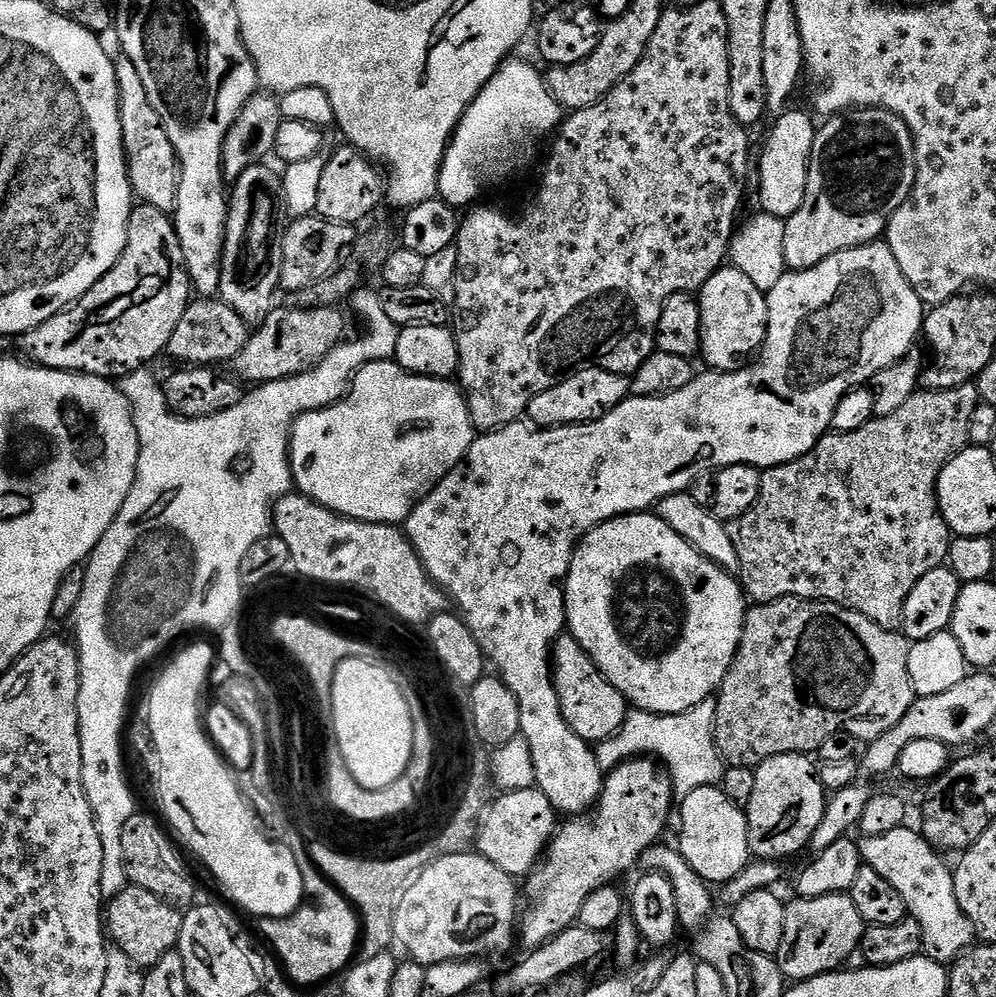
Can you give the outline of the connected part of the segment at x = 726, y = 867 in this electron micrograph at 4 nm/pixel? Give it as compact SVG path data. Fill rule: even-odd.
M723 787L699 788L678 804L678 816L680 812L680 849L679 855L694 866L694 870L709 885L719 886L725 884L730 878L734 878L750 862L748 851L748 818L745 809L732 801L731 795L725 792Z

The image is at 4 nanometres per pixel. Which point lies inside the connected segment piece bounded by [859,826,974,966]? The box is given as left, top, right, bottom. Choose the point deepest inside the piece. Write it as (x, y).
(905, 858)

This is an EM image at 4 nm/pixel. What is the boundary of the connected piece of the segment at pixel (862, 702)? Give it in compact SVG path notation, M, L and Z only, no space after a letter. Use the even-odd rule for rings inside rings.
M787 596L781 600L771 600L769 604L753 603L744 614L744 629L740 645L736 651L734 662L721 682L716 702L716 722L712 733L716 739L716 749L725 765L732 768L755 769L762 762L782 754L816 754L819 753L822 742L830 738L830 734L845 732L857 742L877 740L886 730L890 730L910 710L917 698L914 686L910 682L910 641L903 631L883 628L870 618L858 614L849 608L837 604L827 604L825 600L799 600L796 596Z

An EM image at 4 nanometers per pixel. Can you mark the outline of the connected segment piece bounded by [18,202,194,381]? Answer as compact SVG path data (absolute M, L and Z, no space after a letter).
M140 202L133 207L126 246L116 265L101 280L94 282L94 286L90 286L90 290L86 290L80 300L54 314L54 318L23 333L18 343L25 352L23 355L33 365L63 372L81 372L87 376L101 376L103 380L115 381L121 376L139 373L143 364L150 363L155 356L165 355L170 334L174 334L178 321L188 309L193 292L188 269L184 267L182 250L176 241L173 217L158 210L158 206Z

